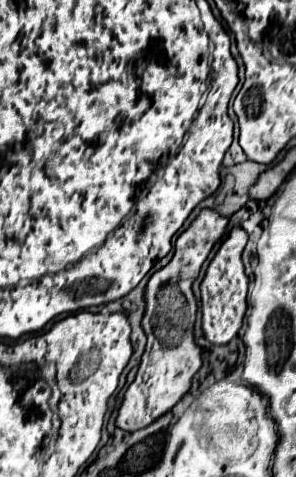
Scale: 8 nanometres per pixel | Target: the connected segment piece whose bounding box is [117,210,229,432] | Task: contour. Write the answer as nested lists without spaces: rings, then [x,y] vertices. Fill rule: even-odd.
[[[201,210],[197,220],[177,238],[175,254],[171,262],[155,272],[145,288],[145,316],[143,330],[147,334],[147,348],[139,364],[135,382],[127,388],[123,404],[119,408],[117,426],[121,430],[133,432],[149,426],[159,416],[167,414],[189,390],[193,376],[203,366],[201,348],[195,344],[195,314],[197,302],[191,292],[193,280],[199,276],[199,268],[209,256],[211,248],[225,236],[229,218],[219,216],[215,210]]]

